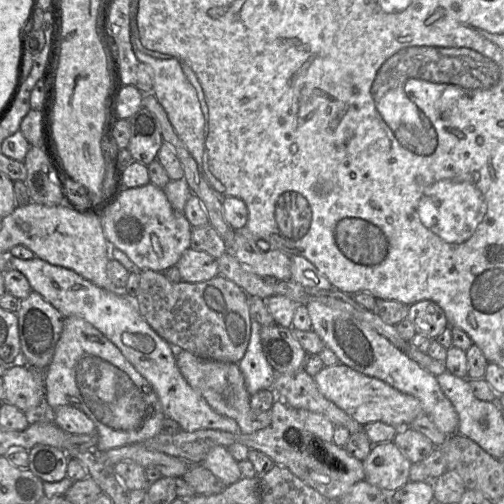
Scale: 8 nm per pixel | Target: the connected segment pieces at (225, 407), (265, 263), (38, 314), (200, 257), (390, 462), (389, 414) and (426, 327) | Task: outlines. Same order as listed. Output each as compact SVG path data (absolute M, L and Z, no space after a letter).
M177 350L176 363L189 385L204 397L213 410L234 419L241 433L251 434L271 424L271 410L252 409L251 395L246 388L245 379L238 364L201 358L187 350Z
M245 228L234 231L228 251L243 266L259 276L273 276L278 280L290 280L292 255L270 248L264 240L255 240Z
M35 291L20 301L16 314L21 353L26 365L46 369L63 330L63 315Z
M186 249L176 266L182 281L202 282L212 279L219 274L217 259L205 251Z
M393 441L374 444L370 454L363 460L365 480L389 495L410 481L409 472L411 464Z
M345 364L325 366L314 376L321 394L357 421L361 426L380 421L397 428L409 427L410 423L424 413L420 401L398 391L388 383L364 375Z
M422 300L408 306L407 320L409 320L416 333L424 335L430 339L435 339L446 327L449 326L448 320L442 308L431 300Z

